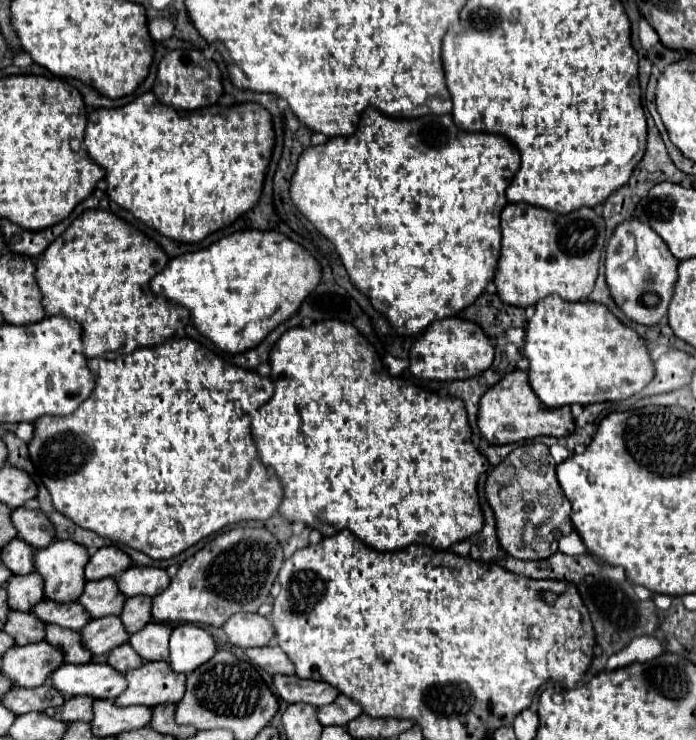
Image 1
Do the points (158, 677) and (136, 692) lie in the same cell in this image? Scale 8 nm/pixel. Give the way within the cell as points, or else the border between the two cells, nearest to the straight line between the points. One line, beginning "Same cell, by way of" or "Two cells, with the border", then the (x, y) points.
Same cell, by way of (147, 682)

